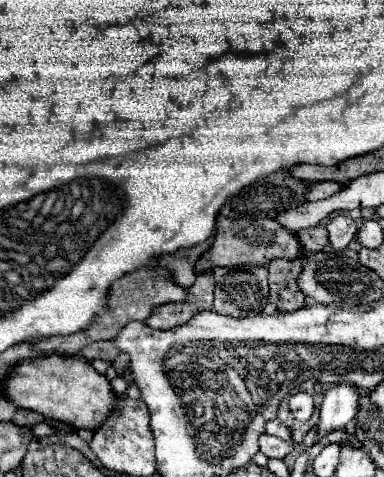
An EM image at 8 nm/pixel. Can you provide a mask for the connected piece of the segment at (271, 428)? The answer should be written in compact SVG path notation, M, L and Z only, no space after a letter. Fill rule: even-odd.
M278 419L266 421L266 433L268 433L268 435L274 435L274 437L280 437L280 439L284 439L284 441L290 441L290 439L292 439L292 437L290 437L290 429L288 429L284 423L280 423Z

